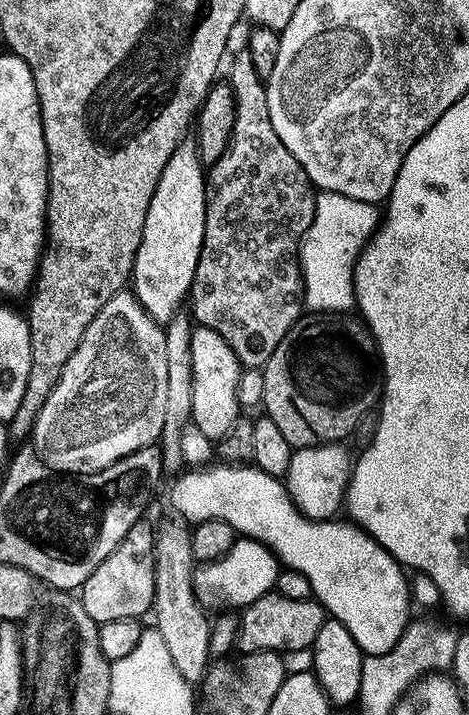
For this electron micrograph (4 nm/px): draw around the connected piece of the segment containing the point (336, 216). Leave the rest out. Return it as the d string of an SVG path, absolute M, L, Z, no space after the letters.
M320 192L316 197L314 218L300 243L300 272L304 275L304 307L316 314L344 314L356 302L354 270L361 250L372 239L382 212L370 202L346 198L342 194Z

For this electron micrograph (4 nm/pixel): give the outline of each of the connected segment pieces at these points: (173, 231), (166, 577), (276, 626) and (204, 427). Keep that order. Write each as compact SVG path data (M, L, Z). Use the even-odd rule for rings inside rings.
M185 138L170 154L170 162L162 166L158 186L154 186L154 198L150 198L150 210L146 210L142 242L130 277L130 288L137 302L161 326L181 311L180 303L183 300L185 303L191 293L206 230L207 193L206 170L200 163L196 141Z
M172 526L159 529L156 537L156 590L152 611L153 617L156 616L154 626L165 639L170 658L179 673L187 682L196 684L203 679L210 662L208 654L212 624L193 592L193 571L191 537L186 534L182 536L181 530Z
M280 590L267 592L253 604L239 613L239 624L234 633L236 644L241 653L272 651L281 654L288 652L307 653L311 649L314 638L318 638L318 630L322 630L326 619L324 607L315 598L299 600L296 596L283 596Z
M196 326L193 327L190 338L190 370L192 371L191 423L193 425L196 423L197 430L209 442L218 441L222 438L222 434L226 434L226 430L230 430L230 426L234 426L234 422L241 419L242 416L242 412L240 412L240 372L242 373L242 365L238 362L234 350L230 350L230 346L222 338L222 334L209 328Z

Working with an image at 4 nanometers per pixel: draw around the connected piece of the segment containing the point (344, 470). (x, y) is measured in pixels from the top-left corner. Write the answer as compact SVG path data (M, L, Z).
M343 443L319 444L297 448L290 458L288 473L282 478L288 496L307 520L330 520L341 511L348 494L348 479L352 476L353 457L348 457Z

